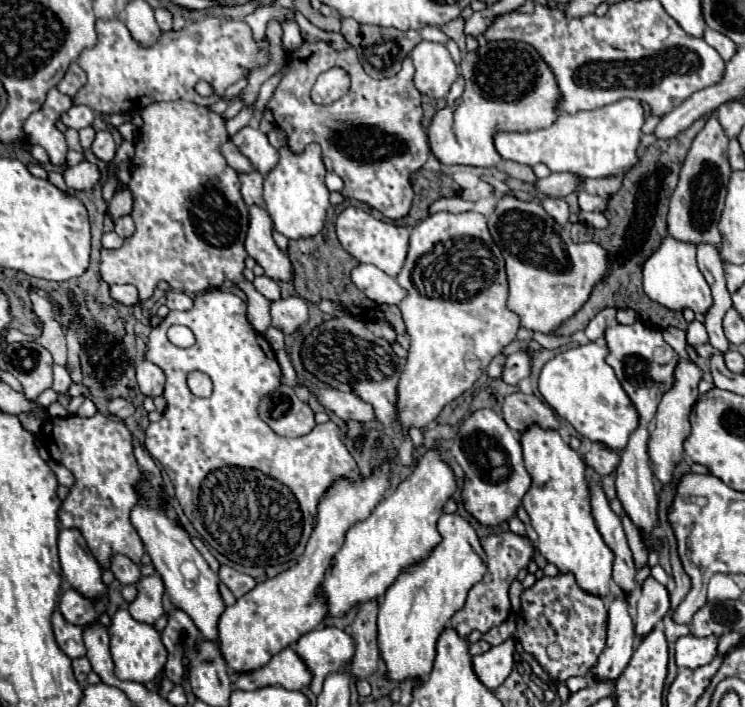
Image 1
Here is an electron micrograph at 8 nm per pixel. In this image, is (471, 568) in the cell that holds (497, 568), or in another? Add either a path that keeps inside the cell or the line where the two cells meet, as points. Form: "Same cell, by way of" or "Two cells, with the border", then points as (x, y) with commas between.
Two cells, with the border (449, 627), (450, 618), (458, 610), (464, 608), (468, 592), (480, 582), (486, 573), (485, 552), (483, 551), (481, 540)

